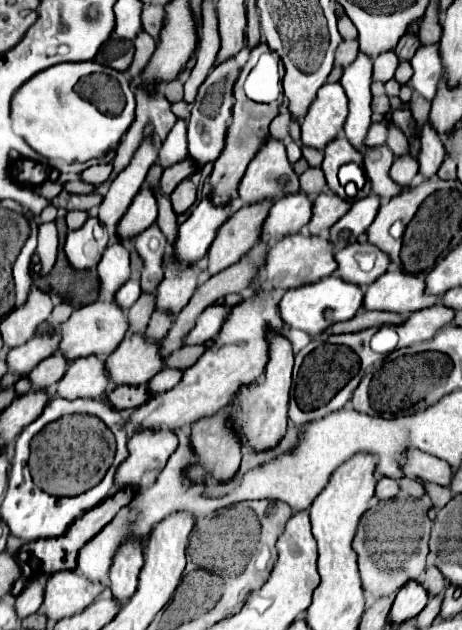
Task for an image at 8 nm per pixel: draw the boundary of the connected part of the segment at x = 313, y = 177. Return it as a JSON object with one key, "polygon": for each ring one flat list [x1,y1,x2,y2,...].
{"polygon":[[308,168,302,176,300,176,300,188,302,192,306,192,308,196,316,196,326,188,326,180,322,176,320,168]]}

